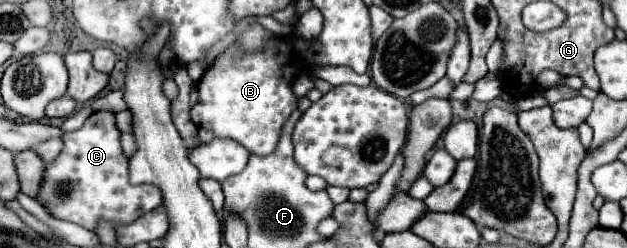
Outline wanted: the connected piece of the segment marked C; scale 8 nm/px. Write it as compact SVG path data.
M92 113L84 127L64 135L64 151L48 165L38 201L58 219L72 221L90 231L100 219L112 225L130 223L162 203L162 193L154 185L132 185L128 179L128 159L122 155L120 131L114 127L114 113Z

